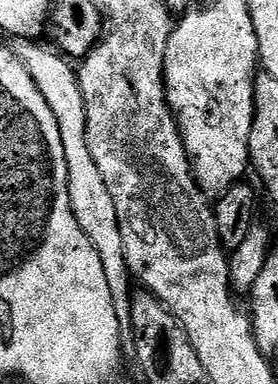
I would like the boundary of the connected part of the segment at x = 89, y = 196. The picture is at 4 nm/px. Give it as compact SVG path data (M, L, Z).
M26 46L30 48L21 49L20 59L22 65L28 70L32 82L44 96L44 102L52 110L56 122L60 128L60 142L63 143L64 158L68 164L68 190L70 191L70 205L76 214L76 222L80 222L80 230L88 234L92 246L100 254L100 262L104 264L104 270L108 274L108 290L112 290L112 298L116 308L116 318L120 324L120 330L126 334L130 331L130 297L132 295L132 277L129 268L126 267L124 258L124 244L120 238L120 222L116 218L116 202L112 202L112 194L108 194L108 186L104 182L104 177L100 175L100 170L96 170L96 162L92 162L92 154L88 151L86 141L86 111L84 110L84 100L82 91L78 86L78 74L72 67L71 61L57 51L45 52L38 46Z

